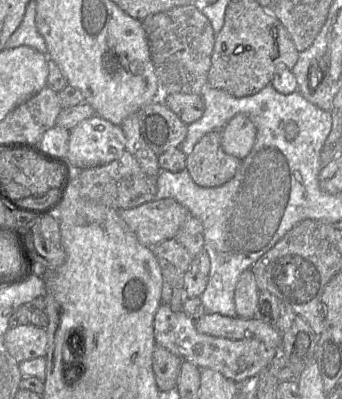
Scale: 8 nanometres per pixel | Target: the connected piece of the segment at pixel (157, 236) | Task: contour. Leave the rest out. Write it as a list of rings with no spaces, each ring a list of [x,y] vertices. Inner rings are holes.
[[[170,198],[121,209],[119,214],[138,241],[147,247],[174,238],[190,215],[185,207]]]

